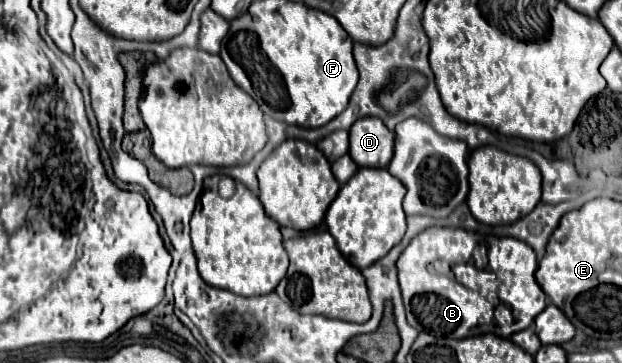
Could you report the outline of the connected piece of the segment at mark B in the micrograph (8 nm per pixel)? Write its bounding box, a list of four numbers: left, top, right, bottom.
[397,226,547,338]

